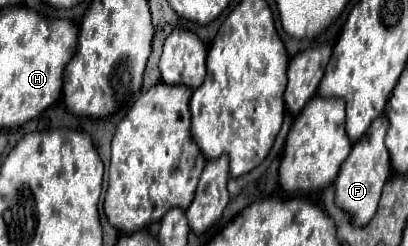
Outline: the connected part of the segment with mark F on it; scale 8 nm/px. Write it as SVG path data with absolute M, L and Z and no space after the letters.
M384 116L376 118L372 122L372 126L366 130L364 138L360 138L360 142L356 142L352 146L352 152L346 158L346 162L340 166L338 178L334 182L334 186L336 186L336 206L340 206L348 214L348 218L354 226L366 226L372 220L372 216L376 214L376 208L378 208L382 188L384 188L388 176L392 174L388 148L384 144L386 130L388 130L388 120Z

